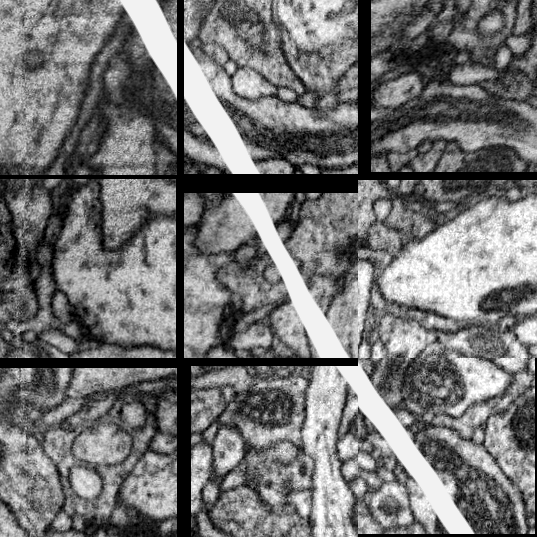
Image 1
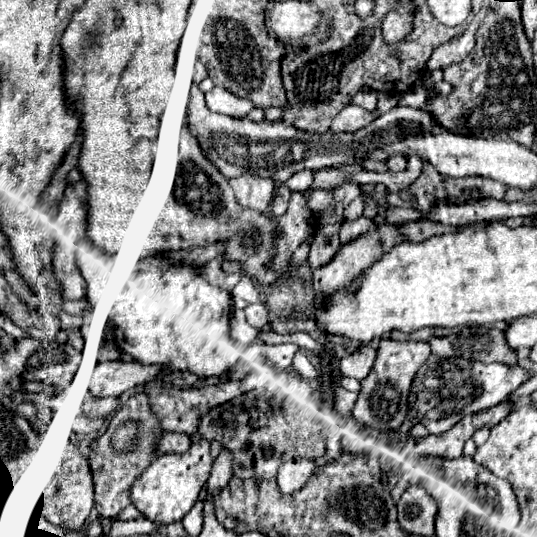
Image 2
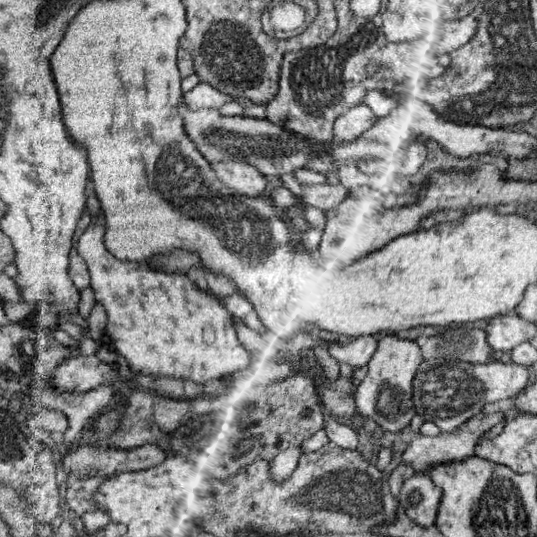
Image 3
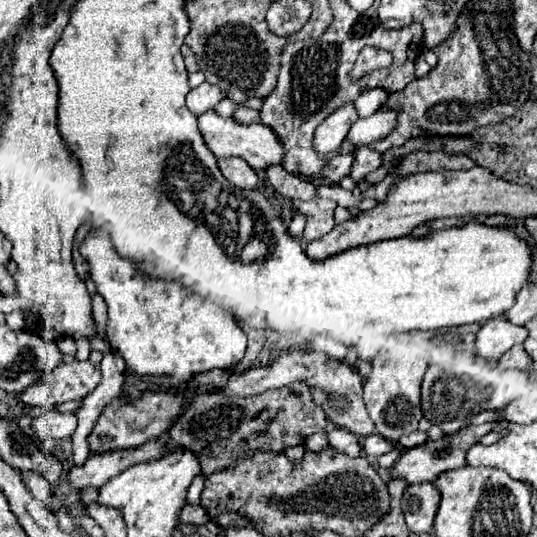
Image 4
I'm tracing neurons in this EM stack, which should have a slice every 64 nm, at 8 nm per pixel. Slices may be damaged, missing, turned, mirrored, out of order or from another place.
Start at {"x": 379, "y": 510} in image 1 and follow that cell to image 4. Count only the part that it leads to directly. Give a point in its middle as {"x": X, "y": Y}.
{"x": 420, "y": 503}

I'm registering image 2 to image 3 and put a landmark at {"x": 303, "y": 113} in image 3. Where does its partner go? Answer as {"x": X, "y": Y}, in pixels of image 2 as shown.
{"x": 302, "y": 117}

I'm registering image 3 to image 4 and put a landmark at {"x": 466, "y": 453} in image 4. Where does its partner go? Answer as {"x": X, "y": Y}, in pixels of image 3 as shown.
{"x": 469, "y": 449}

